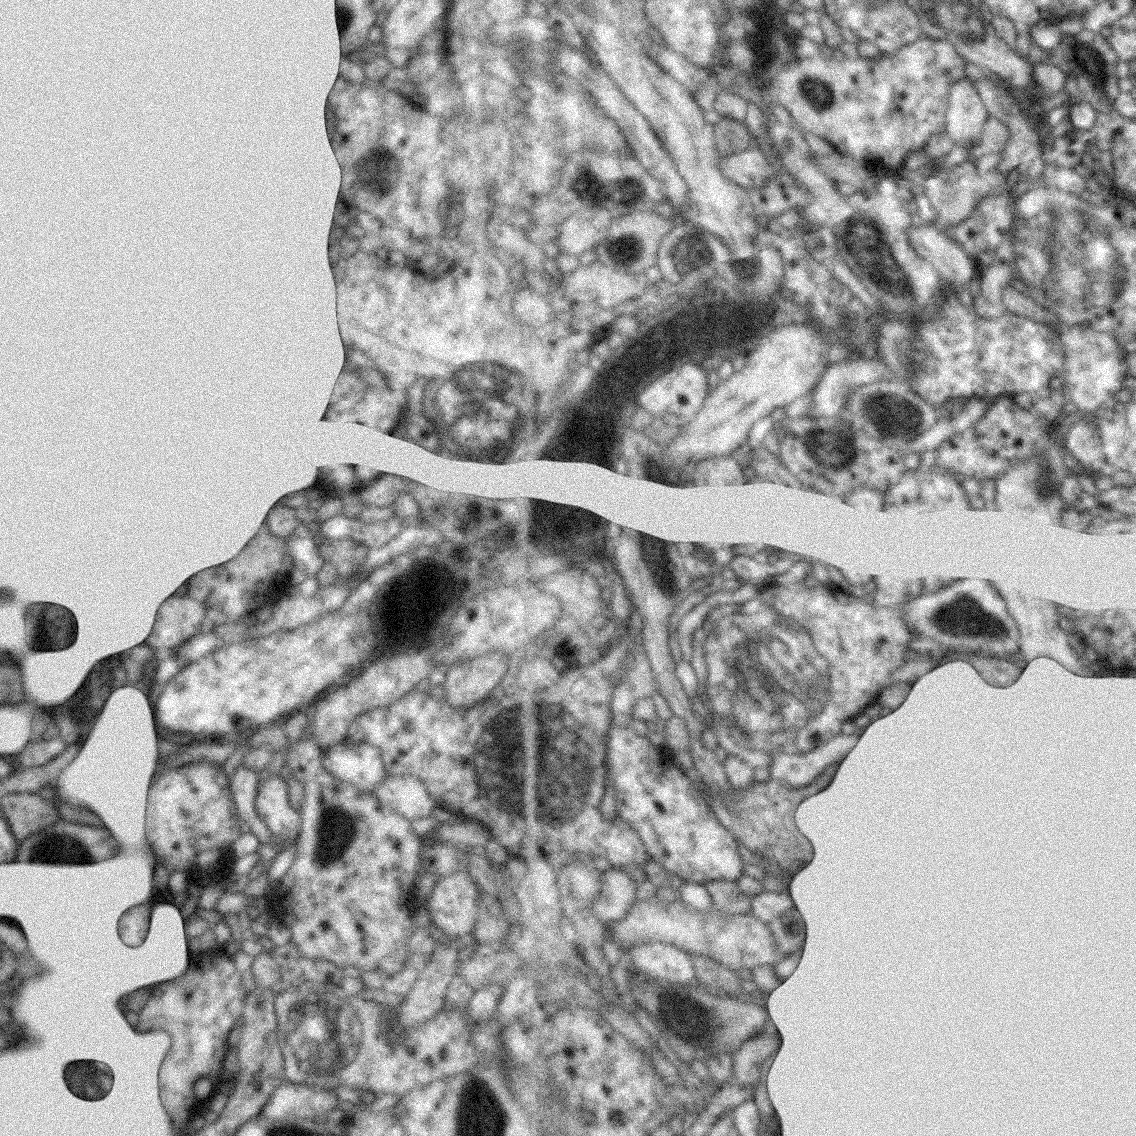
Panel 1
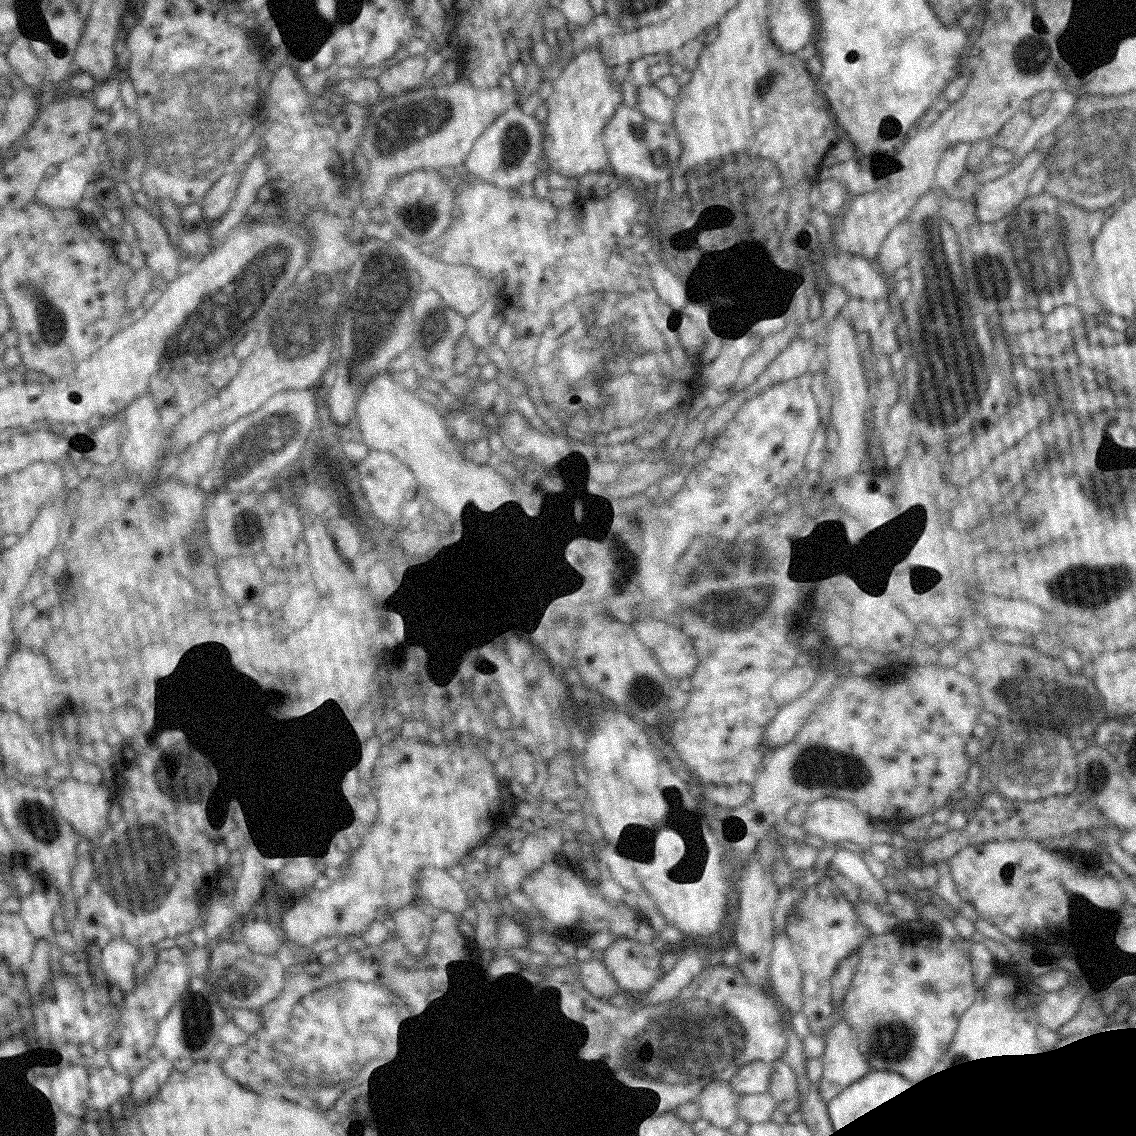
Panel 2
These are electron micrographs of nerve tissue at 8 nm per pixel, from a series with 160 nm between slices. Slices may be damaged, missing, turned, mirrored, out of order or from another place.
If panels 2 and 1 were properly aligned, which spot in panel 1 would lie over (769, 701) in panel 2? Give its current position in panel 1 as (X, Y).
(408, 785)

